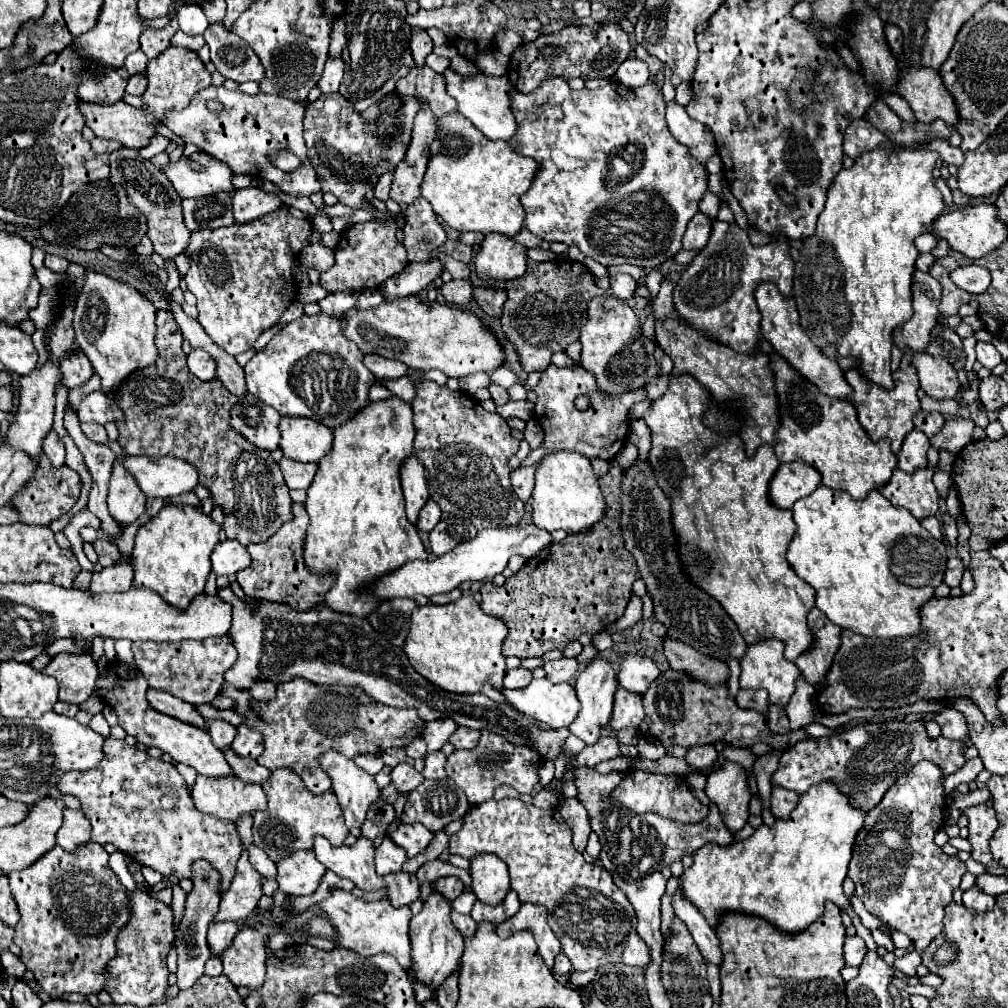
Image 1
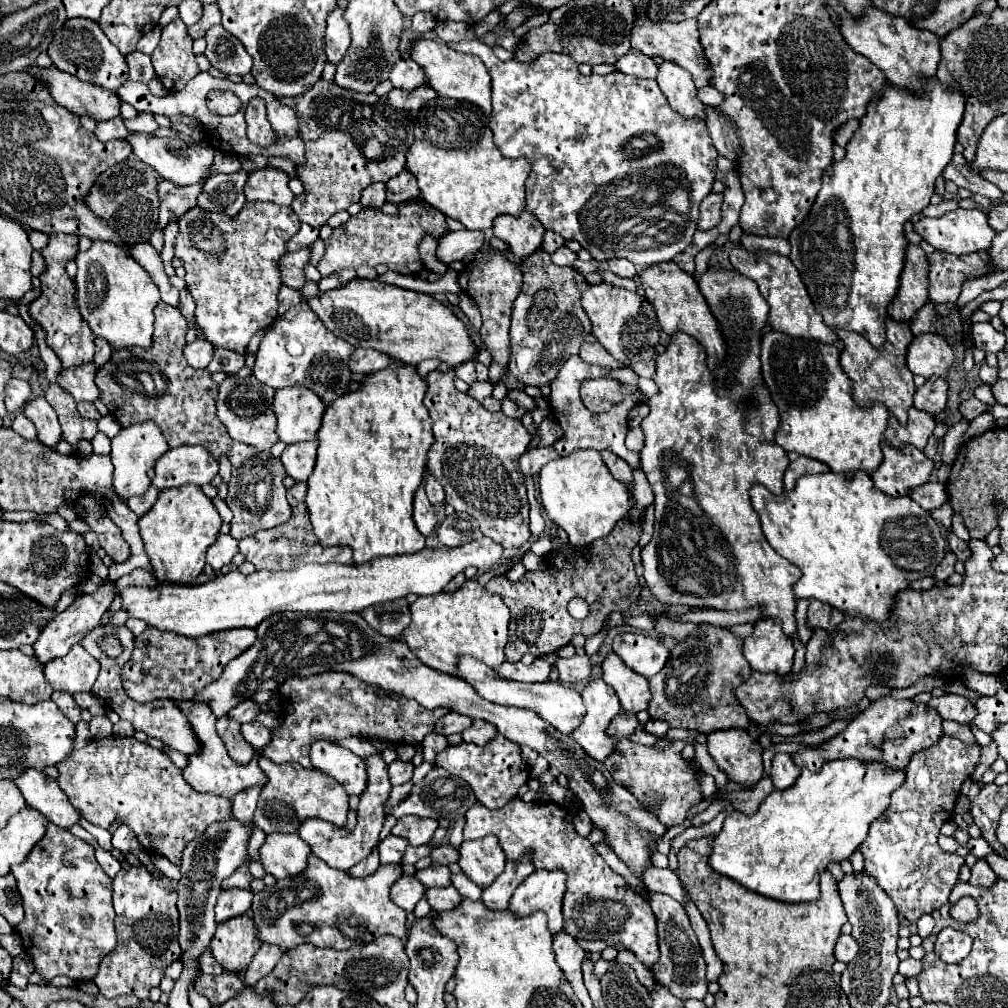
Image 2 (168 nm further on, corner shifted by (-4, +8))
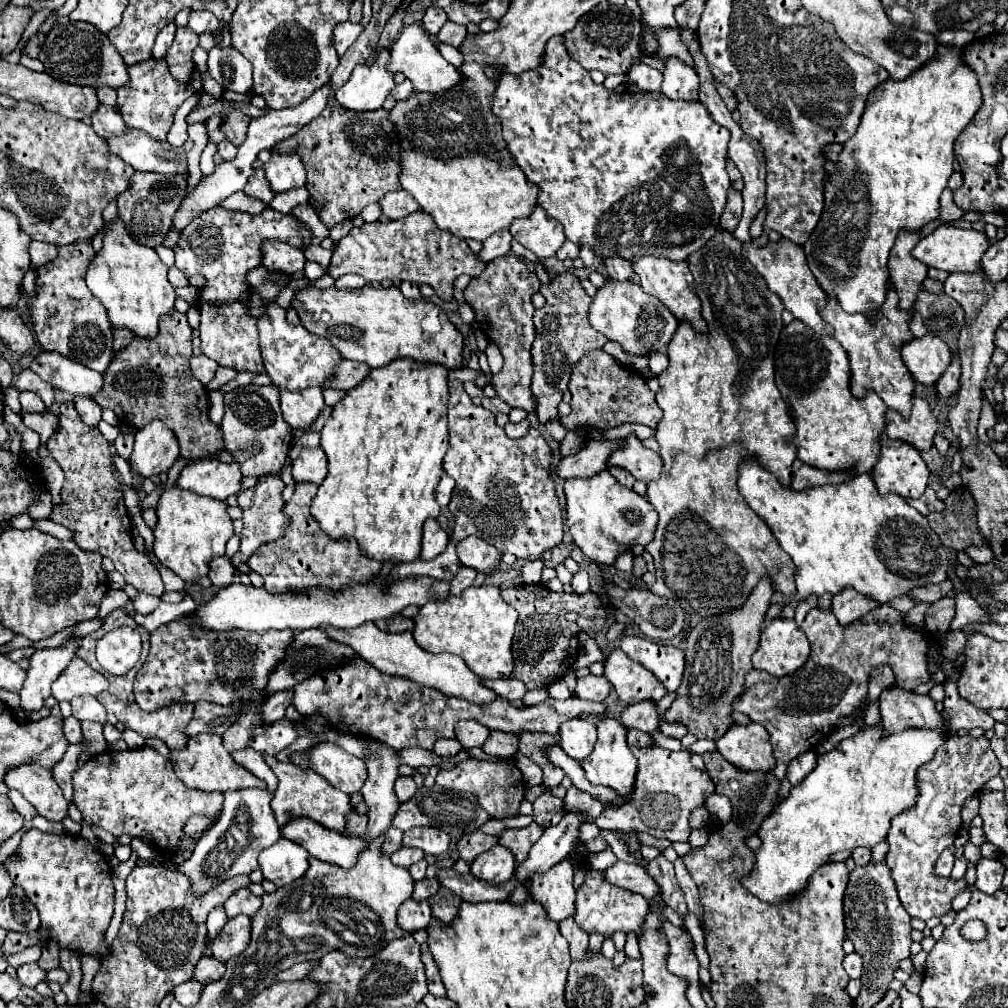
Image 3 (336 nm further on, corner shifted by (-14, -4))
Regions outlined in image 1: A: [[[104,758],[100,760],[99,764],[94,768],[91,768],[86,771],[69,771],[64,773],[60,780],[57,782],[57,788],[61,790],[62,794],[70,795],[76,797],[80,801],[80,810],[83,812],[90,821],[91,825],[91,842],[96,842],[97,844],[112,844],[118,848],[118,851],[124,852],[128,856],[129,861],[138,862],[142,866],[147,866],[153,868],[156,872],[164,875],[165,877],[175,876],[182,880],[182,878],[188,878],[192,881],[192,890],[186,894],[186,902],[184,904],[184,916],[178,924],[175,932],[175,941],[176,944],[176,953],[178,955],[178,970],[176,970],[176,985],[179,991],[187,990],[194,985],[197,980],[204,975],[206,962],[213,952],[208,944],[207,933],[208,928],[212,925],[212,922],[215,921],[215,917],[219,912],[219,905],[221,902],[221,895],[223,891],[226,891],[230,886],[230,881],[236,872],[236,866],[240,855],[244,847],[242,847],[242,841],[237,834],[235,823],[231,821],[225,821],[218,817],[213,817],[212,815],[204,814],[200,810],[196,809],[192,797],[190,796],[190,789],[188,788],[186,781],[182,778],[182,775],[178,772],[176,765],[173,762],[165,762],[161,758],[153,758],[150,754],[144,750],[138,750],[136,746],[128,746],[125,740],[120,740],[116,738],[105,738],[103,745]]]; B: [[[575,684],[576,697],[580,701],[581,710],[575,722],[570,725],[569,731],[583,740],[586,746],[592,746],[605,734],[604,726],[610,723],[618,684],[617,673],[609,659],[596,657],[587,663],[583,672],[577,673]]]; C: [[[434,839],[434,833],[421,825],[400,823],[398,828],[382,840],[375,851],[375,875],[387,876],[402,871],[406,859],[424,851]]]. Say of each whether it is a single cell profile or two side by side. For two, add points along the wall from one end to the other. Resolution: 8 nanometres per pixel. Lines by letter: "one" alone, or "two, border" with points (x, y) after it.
A: two, border (190, 878), (190, 866), (196, 860), (202, 858), (220, 876), (219, 890), (221, 892)
B: one
C: two, border (387, 837), (401, 847), (407, 858)

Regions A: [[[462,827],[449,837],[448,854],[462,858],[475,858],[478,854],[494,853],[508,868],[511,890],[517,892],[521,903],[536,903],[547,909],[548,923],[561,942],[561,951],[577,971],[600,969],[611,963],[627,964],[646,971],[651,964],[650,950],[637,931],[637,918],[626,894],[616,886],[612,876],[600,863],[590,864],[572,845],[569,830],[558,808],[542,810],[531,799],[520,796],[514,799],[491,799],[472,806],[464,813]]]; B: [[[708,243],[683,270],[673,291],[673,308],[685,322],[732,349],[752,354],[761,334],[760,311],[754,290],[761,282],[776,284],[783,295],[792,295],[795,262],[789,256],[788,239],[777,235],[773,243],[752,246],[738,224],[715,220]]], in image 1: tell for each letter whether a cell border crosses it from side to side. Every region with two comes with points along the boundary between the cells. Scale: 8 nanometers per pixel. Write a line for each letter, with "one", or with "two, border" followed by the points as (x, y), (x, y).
A: one
B: one

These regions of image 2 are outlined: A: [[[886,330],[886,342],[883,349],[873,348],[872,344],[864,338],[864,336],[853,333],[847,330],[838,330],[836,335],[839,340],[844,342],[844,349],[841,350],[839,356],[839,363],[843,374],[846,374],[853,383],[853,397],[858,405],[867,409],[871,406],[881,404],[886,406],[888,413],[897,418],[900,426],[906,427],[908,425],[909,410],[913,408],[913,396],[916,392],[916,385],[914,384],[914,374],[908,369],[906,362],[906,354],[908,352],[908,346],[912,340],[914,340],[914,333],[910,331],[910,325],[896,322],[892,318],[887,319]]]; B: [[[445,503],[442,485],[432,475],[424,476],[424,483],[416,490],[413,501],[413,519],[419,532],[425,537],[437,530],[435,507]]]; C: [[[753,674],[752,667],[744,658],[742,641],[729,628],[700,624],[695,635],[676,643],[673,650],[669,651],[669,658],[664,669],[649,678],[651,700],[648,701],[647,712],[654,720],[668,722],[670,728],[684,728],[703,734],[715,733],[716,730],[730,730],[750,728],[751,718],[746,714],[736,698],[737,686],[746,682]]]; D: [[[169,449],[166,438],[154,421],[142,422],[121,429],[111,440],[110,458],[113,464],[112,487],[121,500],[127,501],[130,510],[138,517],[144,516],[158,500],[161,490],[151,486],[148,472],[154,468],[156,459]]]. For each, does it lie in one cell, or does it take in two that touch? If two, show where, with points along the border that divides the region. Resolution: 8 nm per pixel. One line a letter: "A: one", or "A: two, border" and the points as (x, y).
A: one
B: two, border (424, 482), (427, 499), (434, 507)
C: one
D: two, border (151, 486), (140, 495), (126, 500)

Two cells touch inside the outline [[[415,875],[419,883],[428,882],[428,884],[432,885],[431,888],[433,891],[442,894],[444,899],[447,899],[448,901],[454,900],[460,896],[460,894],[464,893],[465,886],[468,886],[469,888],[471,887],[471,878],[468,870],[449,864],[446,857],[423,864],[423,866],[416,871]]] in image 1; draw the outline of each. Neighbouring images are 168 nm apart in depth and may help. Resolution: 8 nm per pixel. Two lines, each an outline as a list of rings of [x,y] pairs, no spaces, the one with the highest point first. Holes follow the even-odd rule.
[[[446,857],[423,864],[423,866],[416,871],[415,875],[419,883],[428,882],[428,884],[431,884],[433,879],[455,876],[460,879],[465,886],[471,887],[471,878],[468,870],[449,864]]]
[[[455,876],[440,877],[431,882],[433,891],[439,892],[448,901],[454,900],[465,892],[465,885]]]

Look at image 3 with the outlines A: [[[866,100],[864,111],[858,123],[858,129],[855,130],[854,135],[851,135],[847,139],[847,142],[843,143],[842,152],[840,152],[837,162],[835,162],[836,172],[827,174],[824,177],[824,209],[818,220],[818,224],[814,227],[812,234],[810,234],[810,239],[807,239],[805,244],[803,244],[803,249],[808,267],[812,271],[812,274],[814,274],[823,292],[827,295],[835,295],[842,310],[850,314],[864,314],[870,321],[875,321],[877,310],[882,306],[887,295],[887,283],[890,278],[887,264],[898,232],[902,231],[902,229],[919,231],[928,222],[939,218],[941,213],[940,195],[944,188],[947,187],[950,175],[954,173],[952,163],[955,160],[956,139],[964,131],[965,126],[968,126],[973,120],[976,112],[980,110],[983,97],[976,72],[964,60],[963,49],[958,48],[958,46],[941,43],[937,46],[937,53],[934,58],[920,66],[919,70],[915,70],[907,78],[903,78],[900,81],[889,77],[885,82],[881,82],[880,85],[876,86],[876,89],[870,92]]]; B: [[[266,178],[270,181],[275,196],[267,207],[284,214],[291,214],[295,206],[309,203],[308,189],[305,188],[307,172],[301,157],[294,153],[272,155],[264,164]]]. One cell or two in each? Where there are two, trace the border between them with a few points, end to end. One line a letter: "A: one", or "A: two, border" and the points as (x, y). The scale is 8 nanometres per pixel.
A: one
B: two, border (304, 187), (292, 187), (275, 195)

